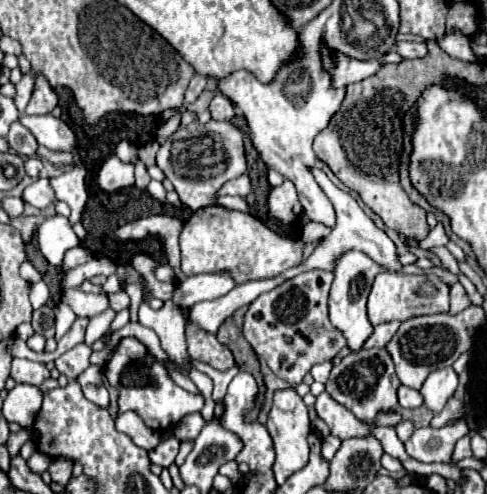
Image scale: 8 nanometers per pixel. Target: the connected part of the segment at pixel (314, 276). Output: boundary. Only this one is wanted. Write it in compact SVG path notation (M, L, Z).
M327 270L301 272L299 276L289 278L277 288L255 298L245 312L245 340L279 378L293 386L297 386L315 364L333 360L337 352L347 344L343 332L339 332L329 322L327 296L331 282L333 274Z

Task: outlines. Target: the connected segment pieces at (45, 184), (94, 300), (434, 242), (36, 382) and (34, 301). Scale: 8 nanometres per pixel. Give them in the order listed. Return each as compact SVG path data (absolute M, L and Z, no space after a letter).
M37 178L31 186L25 188L23 200L39 210L45 210L49 204L55 202L55 192L53 186L49 184L49 178Z
M79 288L65 290L63 302L69 304L77 316L87 316L87 318L103 314L109 307L108 299L103 294L87 294Z
M437 224L435 230L431 230L429 236L427 236L425 240L419 242L419 248L423 248L423 250L431 250L431 248L437 248L437 246L447 246L447 242L449 242L449 238L445 236L443 226Z
M13 358L11 378L15 382L23 382L23 384L31 384L31 386L41 386L43 380L49 378L49 370L45 368L45 364Z
M41 280L41 282L37 282L37 284L33 284L31 286L31 306L33 306L33 310L39 310L45 302L47 302L47 298L49 298L49 288L47 288L47 284Z

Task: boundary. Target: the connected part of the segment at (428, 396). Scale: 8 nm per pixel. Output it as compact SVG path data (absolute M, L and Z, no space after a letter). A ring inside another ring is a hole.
M441 368L429 374L419 392L425 400L425 406L435 414L439 414L449 396L455 392L455 388L457 388L457 374L453 372L453 368Z

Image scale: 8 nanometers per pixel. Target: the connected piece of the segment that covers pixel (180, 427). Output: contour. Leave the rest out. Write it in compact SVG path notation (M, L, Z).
M195 412L195 414L185 416L185 418L175 426L175 434L177 434L179 440L187 440L187 438L195 440L195 436L201 432L203 426L205 426L205 420L201 418L199 412Z

